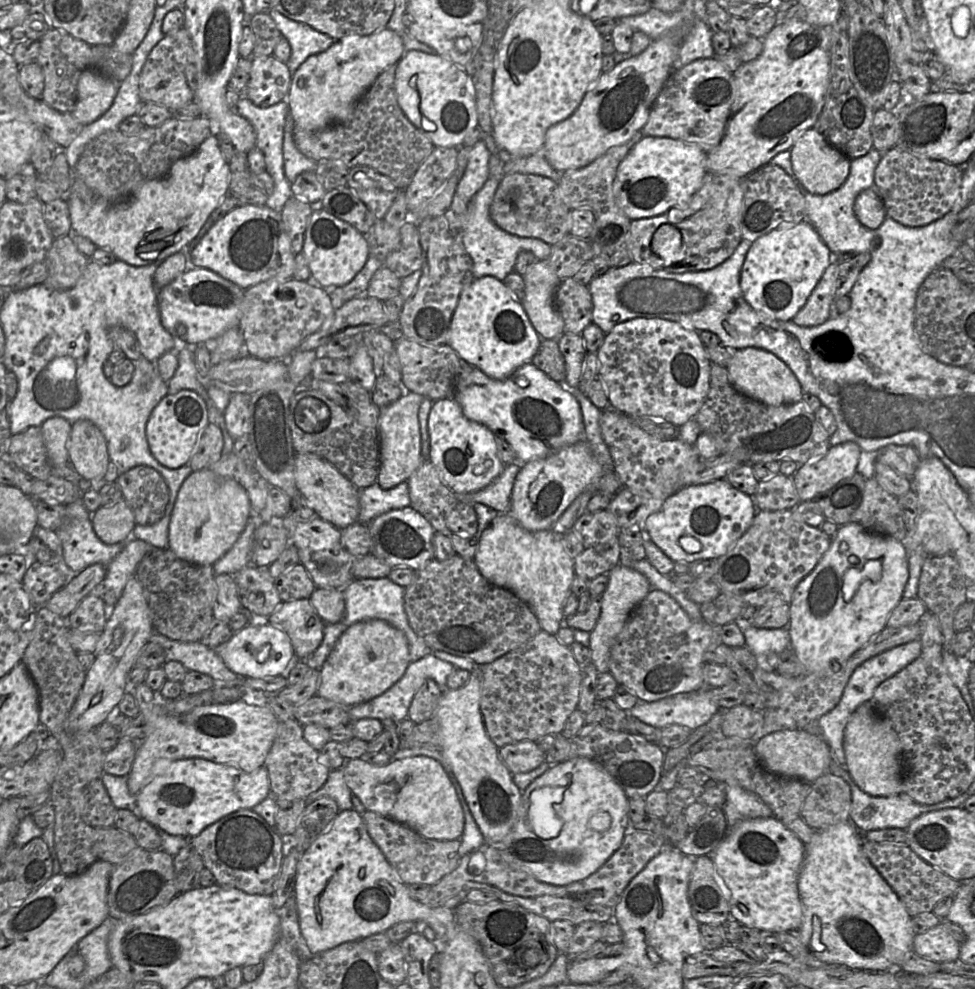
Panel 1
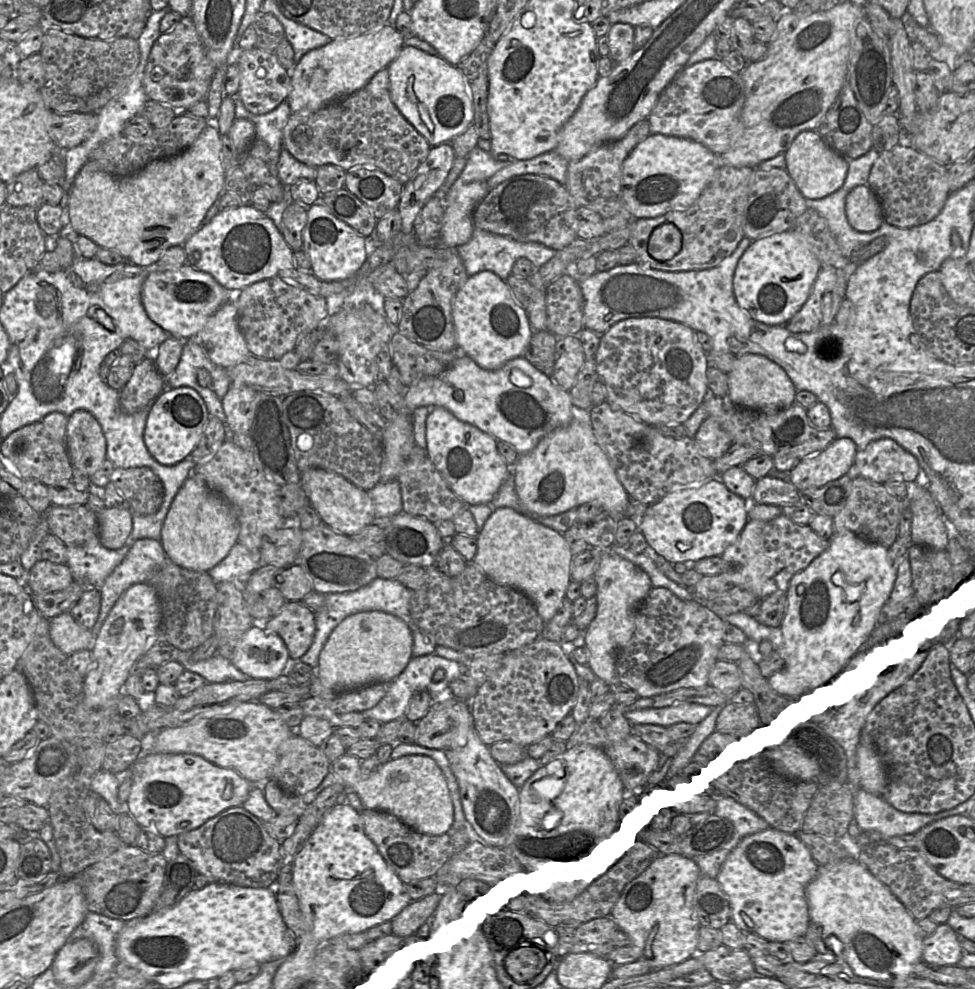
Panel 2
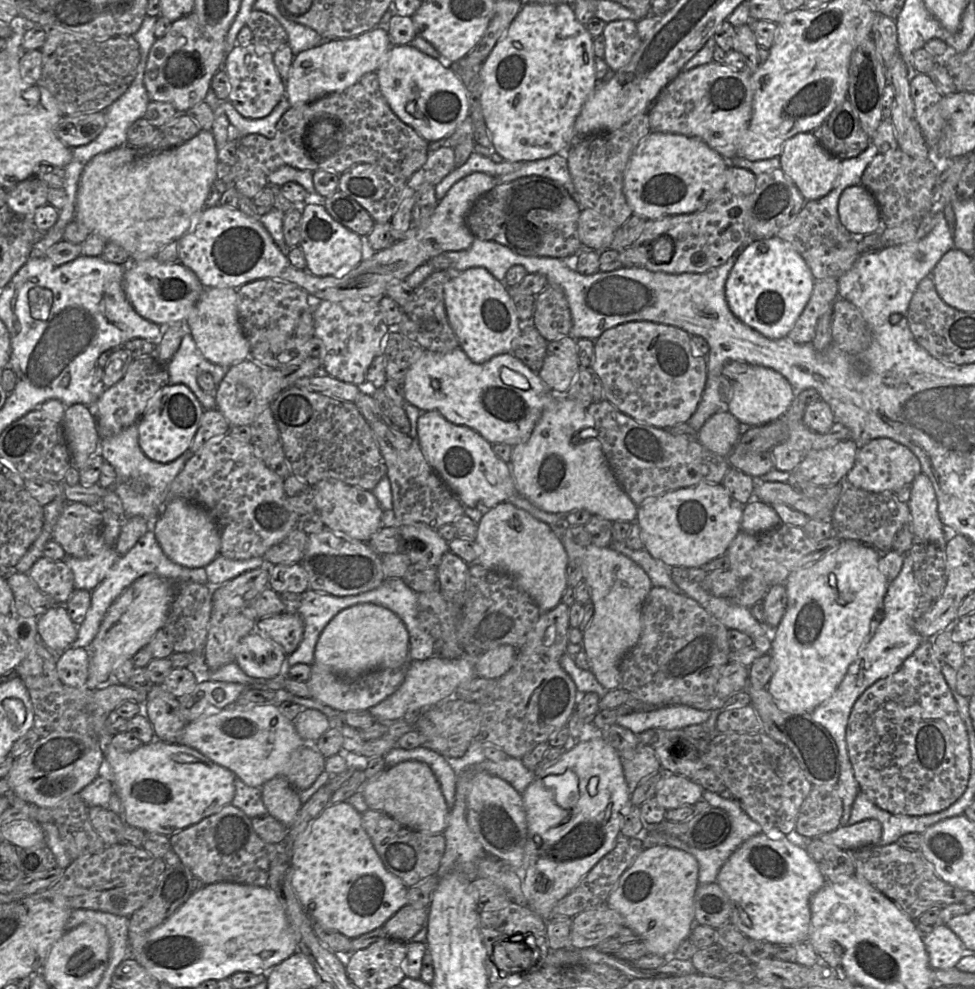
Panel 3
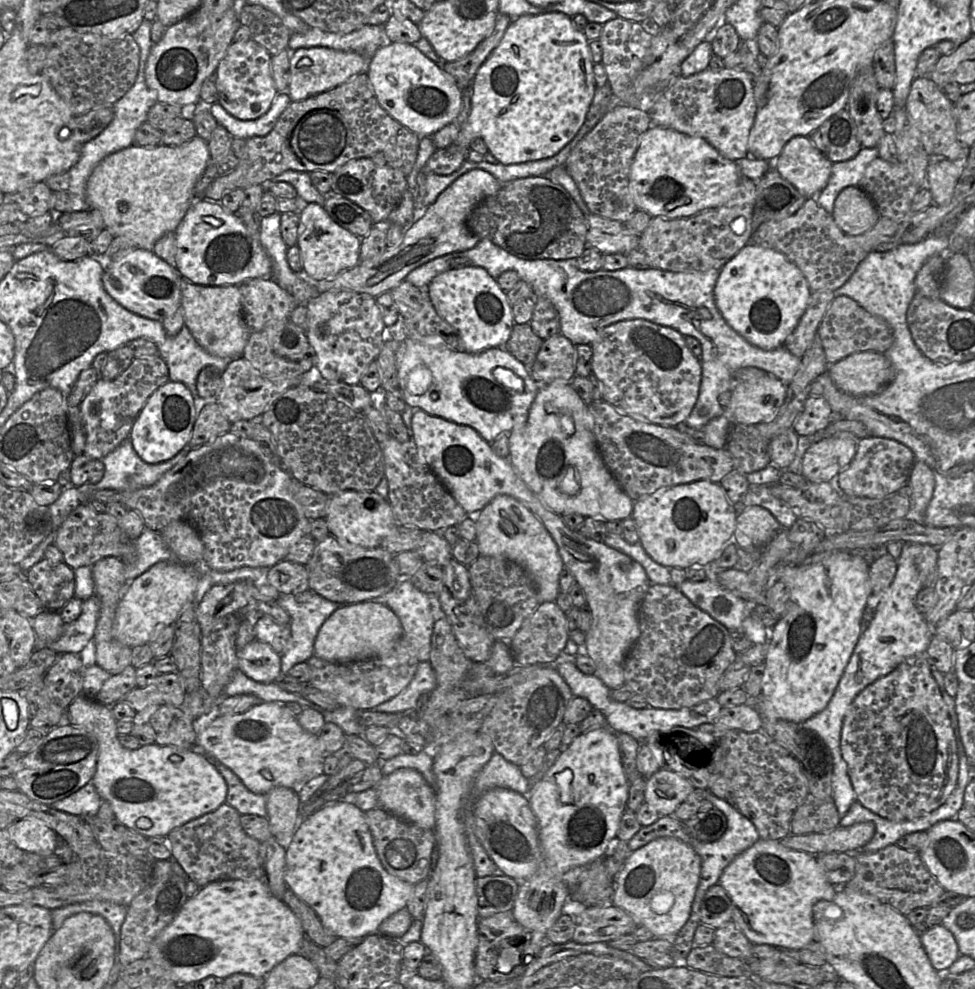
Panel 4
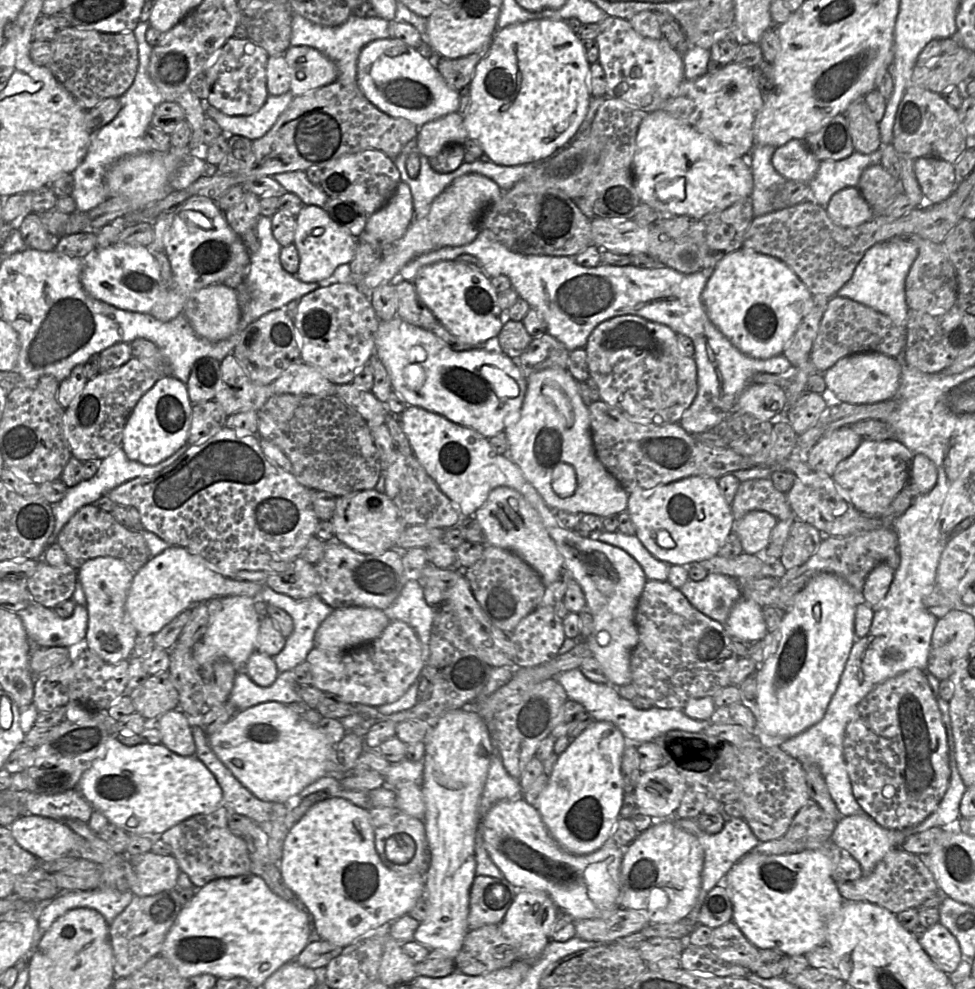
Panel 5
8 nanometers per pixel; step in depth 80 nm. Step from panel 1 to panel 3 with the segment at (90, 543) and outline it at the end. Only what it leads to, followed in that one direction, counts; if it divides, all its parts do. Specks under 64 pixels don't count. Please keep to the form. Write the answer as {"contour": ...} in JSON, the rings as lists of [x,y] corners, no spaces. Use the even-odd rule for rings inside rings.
{"contour":[[[106,547],[89,558],[66,556],[65,561],[74,574],[75,588],[93,591],[120,557],[115,547]]]}

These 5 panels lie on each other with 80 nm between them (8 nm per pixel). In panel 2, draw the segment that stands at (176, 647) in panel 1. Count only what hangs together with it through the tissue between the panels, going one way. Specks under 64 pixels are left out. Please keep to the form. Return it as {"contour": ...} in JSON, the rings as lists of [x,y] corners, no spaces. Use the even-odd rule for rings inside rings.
{"contour":[[[172,647],[172,659],[183,665],[186,670],[201,675],[206,682],[241,682],[252,679],[224,656],[216,653],[208,659],[194,662],[190,659],[191,652],[192,650],[182,651]]]}

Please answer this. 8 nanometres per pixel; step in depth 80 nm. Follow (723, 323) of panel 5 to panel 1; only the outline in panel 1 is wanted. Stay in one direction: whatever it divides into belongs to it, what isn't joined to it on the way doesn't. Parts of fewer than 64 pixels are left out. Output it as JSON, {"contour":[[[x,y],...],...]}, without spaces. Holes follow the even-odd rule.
{"contour":[[[808,220],[780,224],[752,243],[741,269],[740,288],[756,311],[773,319],[791,320],[831,262],[832,252]]]}

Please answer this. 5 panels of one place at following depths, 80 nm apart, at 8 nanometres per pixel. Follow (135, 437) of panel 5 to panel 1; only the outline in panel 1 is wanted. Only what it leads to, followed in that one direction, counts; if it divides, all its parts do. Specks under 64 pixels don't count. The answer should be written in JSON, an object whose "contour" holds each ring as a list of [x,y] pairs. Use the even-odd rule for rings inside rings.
{"contour":[[[183,389],[175,394],[168,393],[156,405],[146,424],[146,438],[154,458],[169,469],[180,468],[189,463],[197,443],[209,424],[208,410],[205,401],[194,391]]]}

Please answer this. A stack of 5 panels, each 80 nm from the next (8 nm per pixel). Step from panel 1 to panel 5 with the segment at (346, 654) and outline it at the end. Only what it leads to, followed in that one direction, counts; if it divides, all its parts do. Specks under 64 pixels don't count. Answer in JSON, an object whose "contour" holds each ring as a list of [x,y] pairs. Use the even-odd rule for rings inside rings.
{"contour":[[[349,606],[334,609],[321,623],[314,646],[328,651],[347,651],[378,638],[390,623],[384,610]]]}

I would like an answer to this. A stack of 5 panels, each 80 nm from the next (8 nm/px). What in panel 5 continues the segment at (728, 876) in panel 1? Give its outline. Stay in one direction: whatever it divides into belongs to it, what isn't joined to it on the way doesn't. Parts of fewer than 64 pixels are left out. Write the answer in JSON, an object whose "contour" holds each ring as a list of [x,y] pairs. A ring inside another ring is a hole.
{"contour":[[[809,849],[798,853],[783,855],[761,855],[748,853],[732,867],[729,873],[724,877],[723,883],[723,886],[727,889],[732,902],[733,922],[737,925],[746,939],[758,950],[776,950],[787,956],[805,955],[815,946],[827,942],[827,928],[829,921],[833,918],[845,901],[840,895],[836,882],[833,879],[833,861],[828,855],[816,849]]]}

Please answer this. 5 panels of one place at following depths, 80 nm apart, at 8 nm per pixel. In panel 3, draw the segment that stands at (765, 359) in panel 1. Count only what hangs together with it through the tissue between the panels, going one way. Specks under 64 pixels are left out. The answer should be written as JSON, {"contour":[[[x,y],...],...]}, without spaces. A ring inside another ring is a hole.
{"contour":[[[750,365],[748,370],[732,381],[732,396],[727,411],[743,426],[756,426],[779,419],[791,405],[795,390],[779,372],[760,365]]]}

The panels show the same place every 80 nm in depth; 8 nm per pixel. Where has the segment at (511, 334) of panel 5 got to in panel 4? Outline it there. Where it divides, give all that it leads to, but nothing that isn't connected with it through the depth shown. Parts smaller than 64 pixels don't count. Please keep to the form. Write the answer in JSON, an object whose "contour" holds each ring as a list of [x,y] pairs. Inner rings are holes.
{"contour":[[[515,323],[504,348],[528,367],[535,361],[542,343],[543,339],[535,334],[529,323]]]}

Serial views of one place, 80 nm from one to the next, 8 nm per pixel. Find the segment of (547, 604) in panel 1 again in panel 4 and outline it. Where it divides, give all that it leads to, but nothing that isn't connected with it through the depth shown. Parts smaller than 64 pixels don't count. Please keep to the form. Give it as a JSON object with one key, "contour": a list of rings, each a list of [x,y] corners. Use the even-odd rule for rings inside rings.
{"contour":[[[505,494],[495,496],[479,512],[476,542],[479,547],[480,555],[501,556],[522,566],[529,573],[537,588],[540,603],[556,601],[560,594],[559,577],[564,569],[564,563],[559,553],[558,546],[538,517],[519,500]]]}

